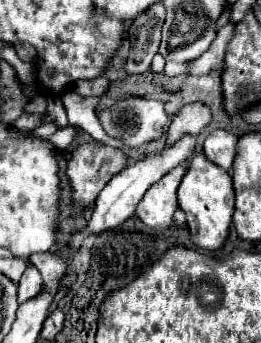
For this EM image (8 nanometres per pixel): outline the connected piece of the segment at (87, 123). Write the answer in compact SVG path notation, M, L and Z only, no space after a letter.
M73 90L65 92L61 96L61 102L67 110L69 116L69 124L81 128L83 132L87 132L93 140L110 145L114 148L121 148L122 142L119 139L110 137L101 126L99 120L93 114L93 106L95 106L95 98L81 98L79 94L75 94Z

